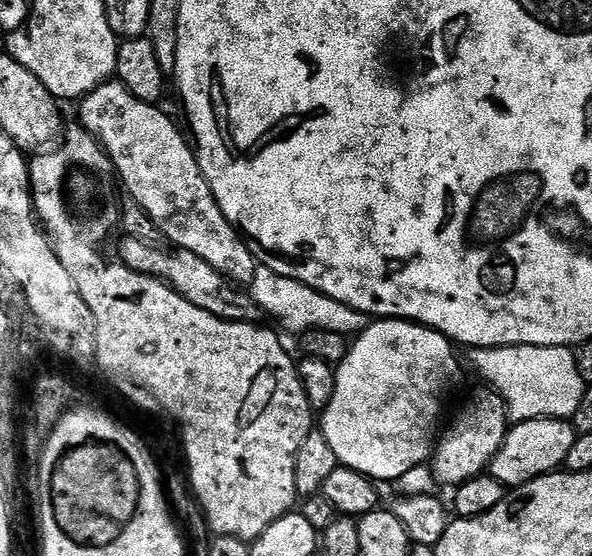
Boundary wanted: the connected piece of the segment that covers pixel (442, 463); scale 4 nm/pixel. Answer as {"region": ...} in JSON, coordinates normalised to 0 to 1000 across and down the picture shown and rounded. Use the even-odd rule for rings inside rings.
{"region":[[[838,705],[813,709],[799,716],[765,752],[758,768],[736,790],[735,808],[728,818],[731,860],[757,878],[780,874],[789,863],[807,860],[826,844],[826,829],[843,813],[843,806],[858,777],[863,754],[853,741],[846,710]]]}

